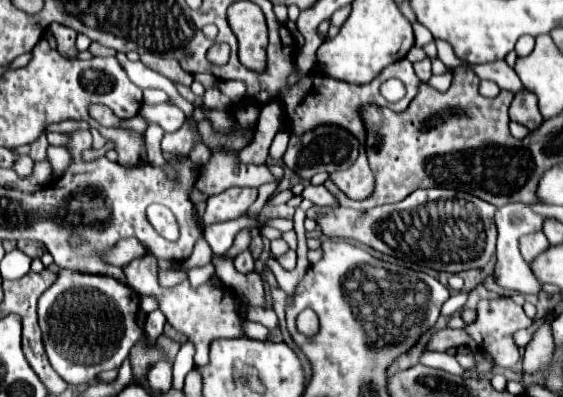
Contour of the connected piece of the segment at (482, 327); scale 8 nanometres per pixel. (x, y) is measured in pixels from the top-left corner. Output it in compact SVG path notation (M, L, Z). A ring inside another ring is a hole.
M501 296L501 298L495 298L495 300L481 300L477 304L477 312L479 312L477 322L471 324L471 326L465 326L465 332L475 340L475 344L481 350L487 350L487 354L493 358L497 368L509 370L515 364L519 364L521 352L519 352L519 346L513 340L513 334L521 328L529 328L533 320L527 318L523 308L517 306L509 296Z

